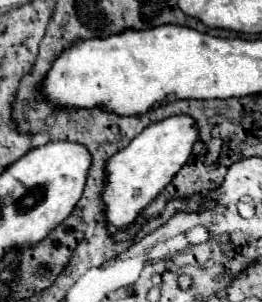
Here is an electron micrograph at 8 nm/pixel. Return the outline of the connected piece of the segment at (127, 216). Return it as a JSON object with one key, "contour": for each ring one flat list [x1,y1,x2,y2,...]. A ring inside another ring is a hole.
{"contour":[[168,117,166,121,148,125,138,137,134,137,134,141,130,141,128,147,124,147,122,151,108,157,106,165,104,165,104,187,100,191,100,199,104,205,104,217,106,217,108,225,112,225,120,231,132,227,136,217,168,187,168,183,174,179,174,175,188,161,190,149,196,139,198,139,198,131,194,129,194,121,190,121,190,117]]}

